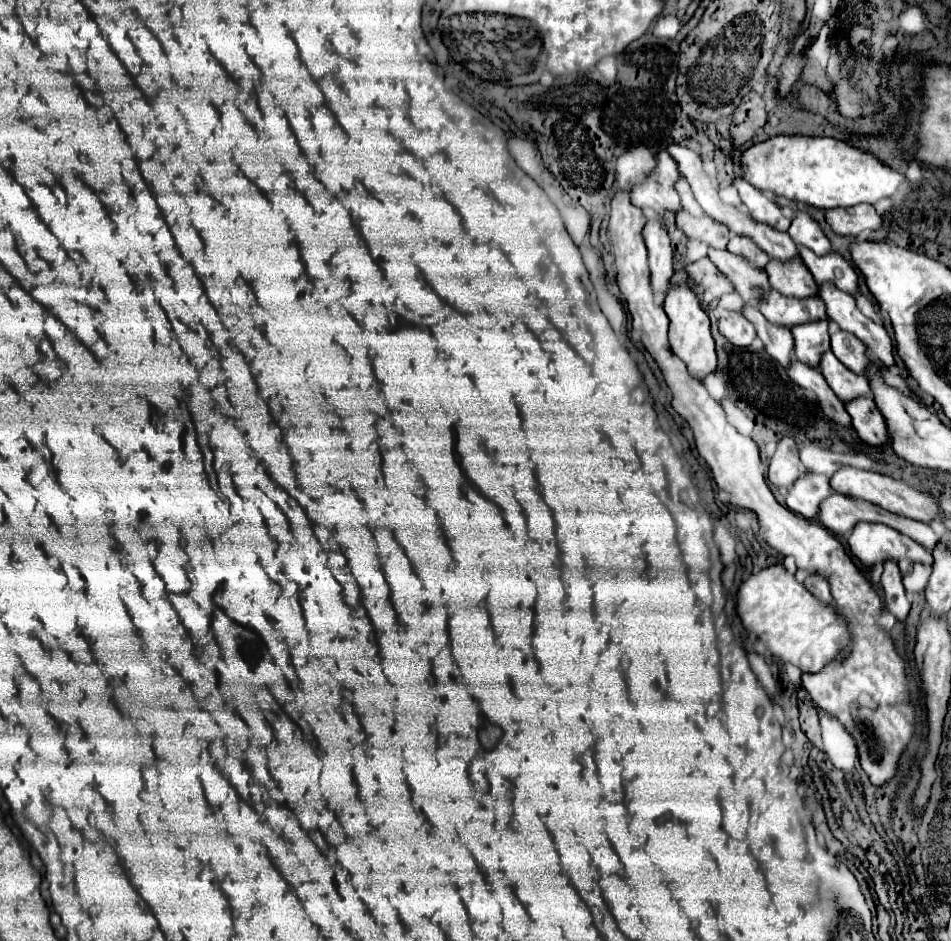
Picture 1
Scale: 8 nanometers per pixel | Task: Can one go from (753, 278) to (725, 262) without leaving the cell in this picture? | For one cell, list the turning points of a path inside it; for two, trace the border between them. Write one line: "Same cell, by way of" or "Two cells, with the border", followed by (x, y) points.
Same cell, by way of (739, 269)

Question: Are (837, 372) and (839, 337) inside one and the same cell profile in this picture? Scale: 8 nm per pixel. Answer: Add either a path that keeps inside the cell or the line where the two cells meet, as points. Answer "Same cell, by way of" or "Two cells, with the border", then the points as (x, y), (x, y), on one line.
Two cells, with the border (831, 351), (848, 370), (851, 370), (854, 374), (866, 375)

